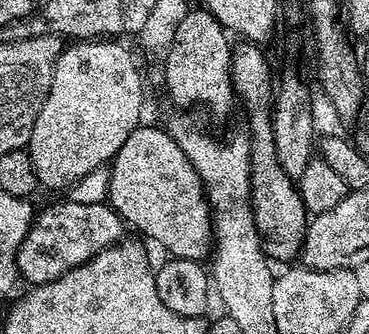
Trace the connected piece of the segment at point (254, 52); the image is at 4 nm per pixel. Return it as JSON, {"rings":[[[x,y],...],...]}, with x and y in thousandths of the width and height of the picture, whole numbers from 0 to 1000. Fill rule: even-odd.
{"rings":[[[661,123],[648,135],[653,141],[642,138],[634,153],[634,201],[645,231],[631,234],[629,266],[648,317],[653,308],[672,341],[667,392],[678,407],[672,431],[680,458],[683,635],[691,644],[694,683],[707,701],[718,760],[745,784],[780,787],[813,760],[835,641],[805,551],[753,482],[737,383],[743,225],[726,216],[726,177],[715,168],[715,147],[680,123]]]}

